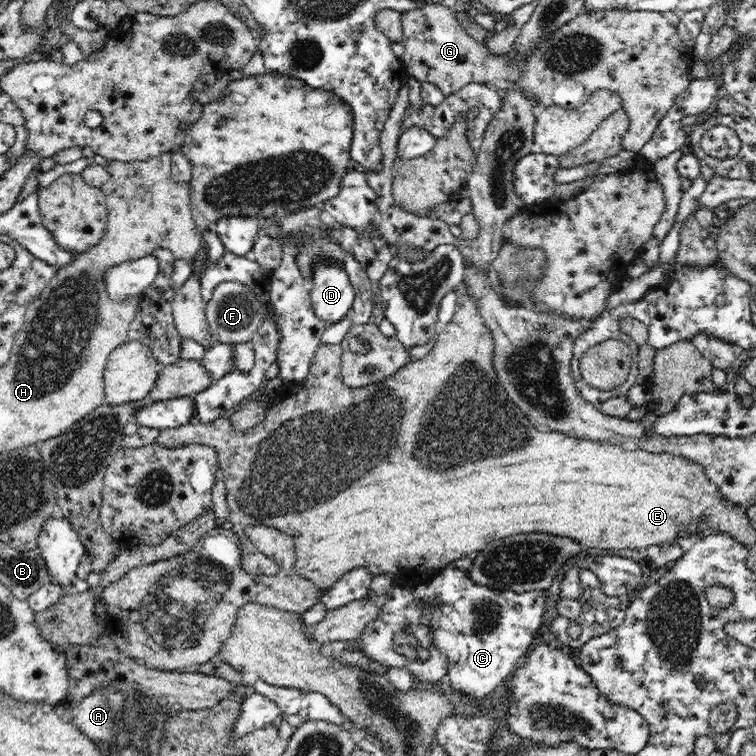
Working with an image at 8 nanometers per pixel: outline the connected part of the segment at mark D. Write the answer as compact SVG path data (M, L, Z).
M318 259L309 282L311 306L327 325L346 317L356 302L355 291L345 268L336 262Z

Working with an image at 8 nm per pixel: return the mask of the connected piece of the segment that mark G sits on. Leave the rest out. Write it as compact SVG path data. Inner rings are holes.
M442 3L428 4L416 10L408 10L408 12L401 13L401 15L403 30L403 40L401 44L404 46L404 53L400 59L409 76L417 78L422 83L435 84L435 86L442 91L442 94L445 97L450 96L450 94L454 94L454 92L458 92L462 86L466 86L466 84L470 83L480 83L483 85L494 84L494 86L501 88L503 91L512 90L514 86L517 86L517 88L521 88L521 90L523 90L523 94L525 94L525 96L533 95L533 98L535 98L538 103L543 104L546 107L560 105L562 107L566 107L567 109L576 108L576 106L584 104L584 102L590 98L590 94L594 94L596 90L611 90L621 98L621 108L624 109L624 112L629 116L630 124L621 142L624 151L635 152L638 154L641 148L652 138L661 118L666 116L668 109L674 104L674 101L678 98L678 96L685 92L690 82L690 78L688 78L688 62L690 61L690 57L689 54L685 54L685 50L688 49L688 47L684 44L679 32L677 31L680 17L673 11L663 13L624 9L595 11L584 10L578 16L569 20L565 25L560 26L560 28L557 28L553 33L550 33L545 39L542 39L535 49L527 52L527 57L524 59L524 62L520 62L520 64L515 64L512 57L508 57L507 53L501 55L494 55L494 53L490 53L490 49L488 49L483 42L470 37L464 30L464 27L460 25L458 18L455 16L455 11L442 5Z

